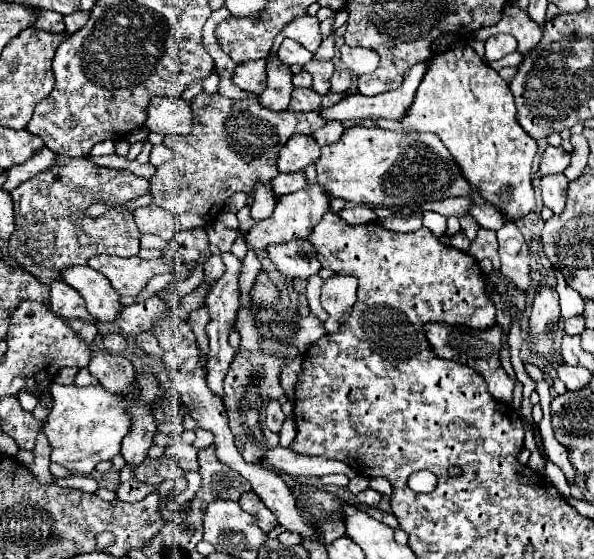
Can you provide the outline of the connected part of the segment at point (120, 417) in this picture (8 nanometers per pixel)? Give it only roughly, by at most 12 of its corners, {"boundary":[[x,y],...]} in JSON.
{"boundary":[[51,383],[51,461],[89,475],[131,421],[101,385]]}

